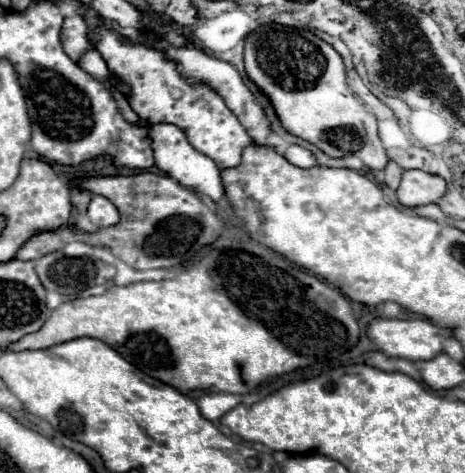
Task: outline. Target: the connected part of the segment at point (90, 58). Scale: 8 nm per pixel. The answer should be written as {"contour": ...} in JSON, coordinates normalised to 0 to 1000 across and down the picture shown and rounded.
{"contour":[[[189,106],[185,114],[176,114],[176,123],[168,127],[168,140],[176,140],[189,156],[198,156],[206,169],[232,178],[232,161],[237,161],[237,148],[224,131],[224,123],[211,114],[211,106]]]}

